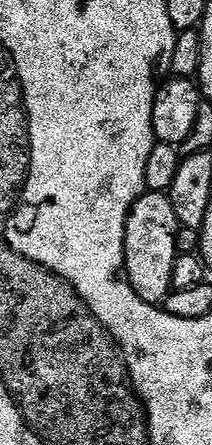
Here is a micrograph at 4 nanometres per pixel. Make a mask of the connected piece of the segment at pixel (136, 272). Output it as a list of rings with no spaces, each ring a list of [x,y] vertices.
[[[146,191],[132,204],[132,210],[126,219],[123,274],[127,277],[130,287],[134,287],[138,299],[160,307],[169,293],[173,292],[172,276],[178,256],[177,241],[180,232],[178,215],[174,215],[174,207],[167,193]]]

